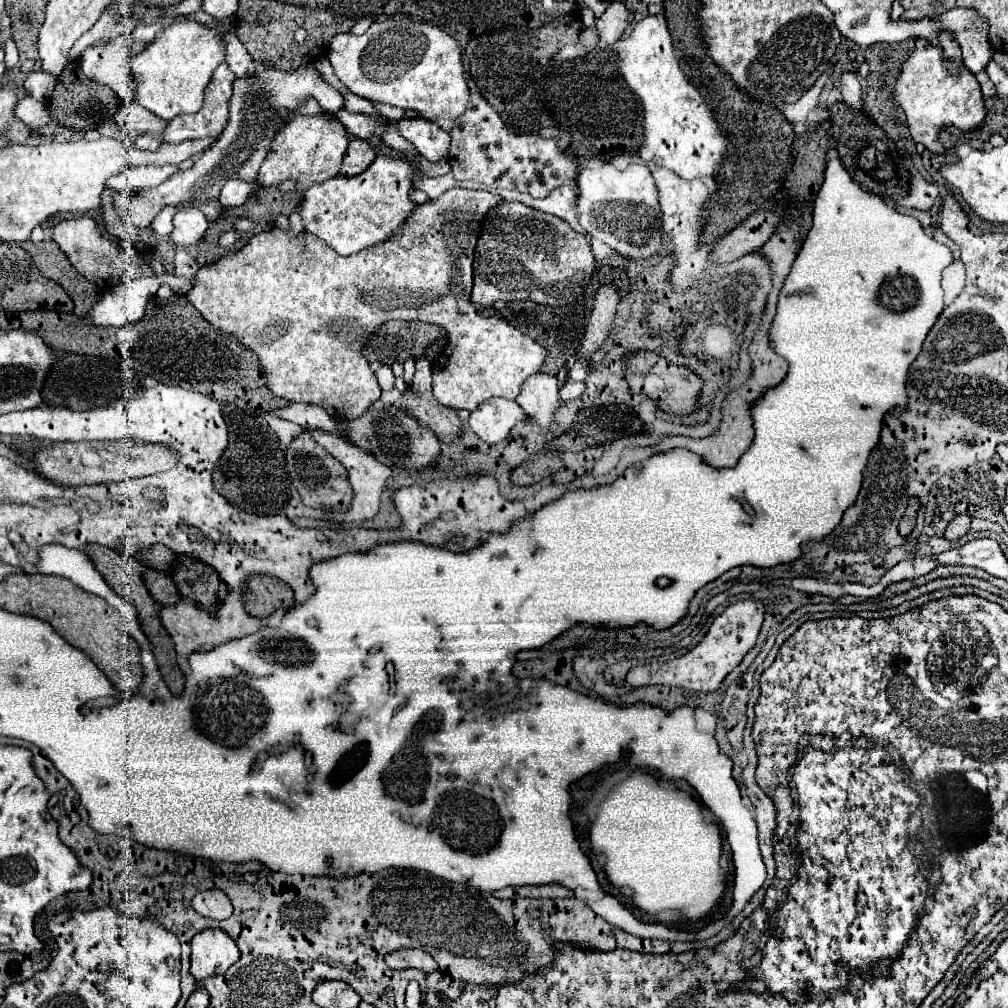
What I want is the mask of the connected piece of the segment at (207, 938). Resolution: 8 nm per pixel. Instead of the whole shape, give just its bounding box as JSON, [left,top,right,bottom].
[190,930,240,982]

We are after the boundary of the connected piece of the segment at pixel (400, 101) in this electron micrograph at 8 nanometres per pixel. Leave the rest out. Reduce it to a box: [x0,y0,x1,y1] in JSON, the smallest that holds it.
[328,20,470,132]

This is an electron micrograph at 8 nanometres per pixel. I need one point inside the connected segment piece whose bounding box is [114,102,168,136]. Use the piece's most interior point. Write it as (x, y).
(131, 117)

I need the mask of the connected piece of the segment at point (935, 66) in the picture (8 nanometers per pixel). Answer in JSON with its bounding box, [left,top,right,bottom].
[894,38,986,154]

